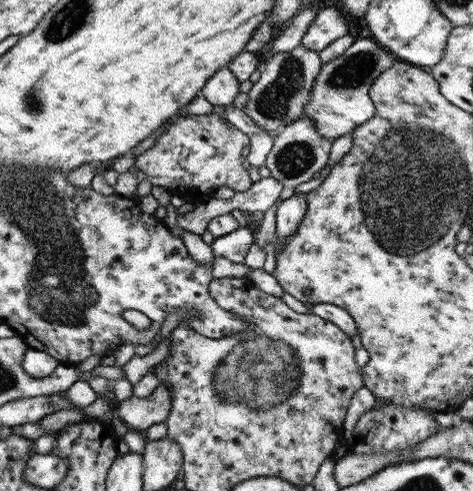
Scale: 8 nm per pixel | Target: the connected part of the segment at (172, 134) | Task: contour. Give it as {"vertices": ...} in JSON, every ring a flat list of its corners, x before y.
{"vertices":[[214,112,206,115,178,114,166,123,166,132,158,136,152,148,143,151,133,160,141,178,153,186,164,187,175,195,185,197,196,192,198,196,212,196,217,188,226,187,236,192,250,188,254,173,242,166,242,152,248,149,246,134,228,122,222,122]]}

